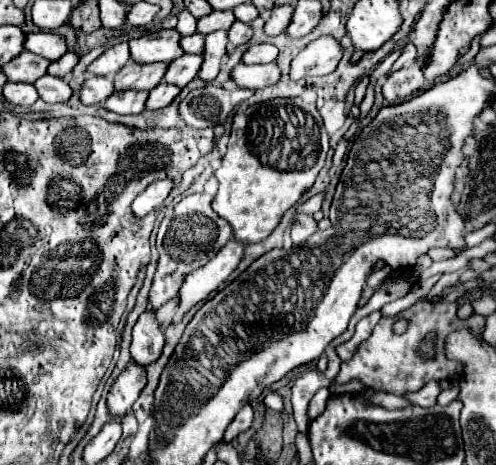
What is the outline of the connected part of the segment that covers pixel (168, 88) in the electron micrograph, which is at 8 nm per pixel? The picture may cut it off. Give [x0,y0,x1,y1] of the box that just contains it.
[147,81,181,109]

